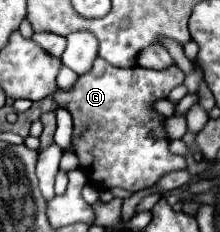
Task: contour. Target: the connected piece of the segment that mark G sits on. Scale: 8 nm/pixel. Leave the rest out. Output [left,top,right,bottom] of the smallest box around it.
[55,58,185,192]

